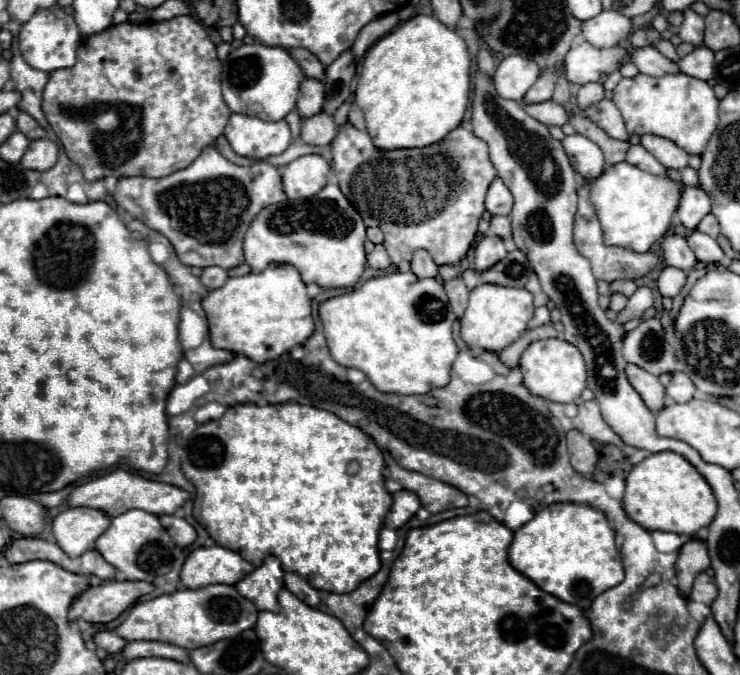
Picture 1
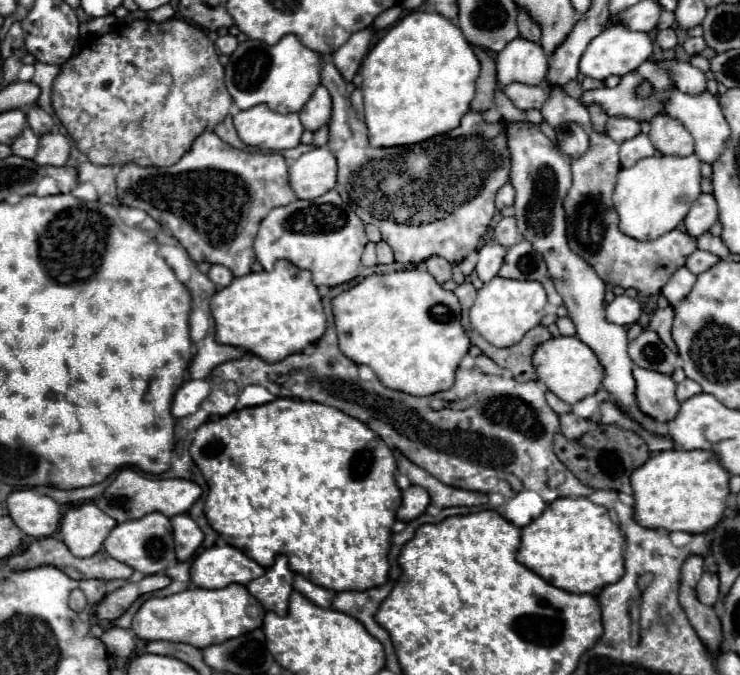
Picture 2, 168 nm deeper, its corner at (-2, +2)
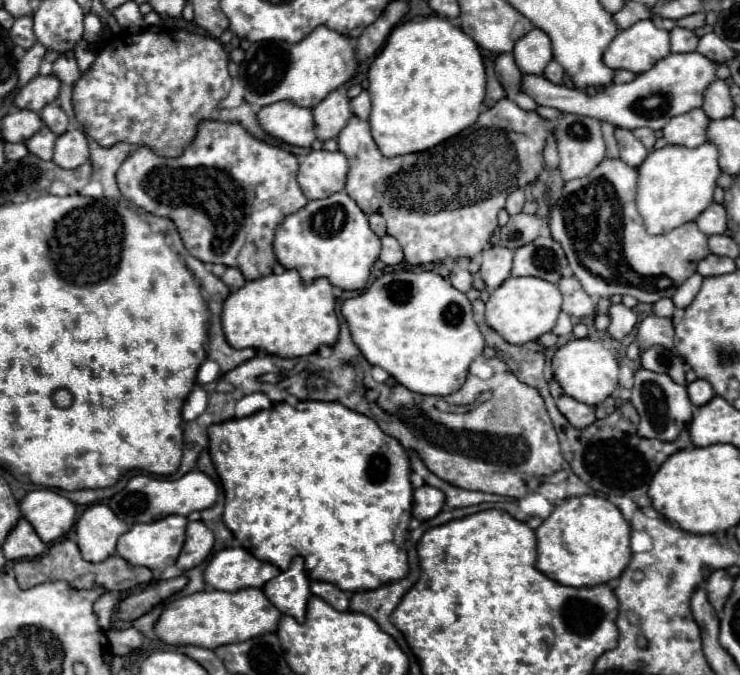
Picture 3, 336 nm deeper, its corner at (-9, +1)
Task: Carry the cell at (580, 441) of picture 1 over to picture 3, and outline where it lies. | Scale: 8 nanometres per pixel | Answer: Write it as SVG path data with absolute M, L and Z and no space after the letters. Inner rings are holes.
M561 394L557 398L557 408L561 410L561 414L575 426L575 428L585 428L589 424L595 422L595 412L591 406L581 404L577 400L573 400L567 394Z

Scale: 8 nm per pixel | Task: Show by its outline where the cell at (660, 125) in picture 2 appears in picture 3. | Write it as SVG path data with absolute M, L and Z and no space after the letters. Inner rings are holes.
M695 108L687 114L673 116L673 120L669 120L663 128L663 138L667 140L667 144L697 148L707 142L707 126L709 118L703 108Z

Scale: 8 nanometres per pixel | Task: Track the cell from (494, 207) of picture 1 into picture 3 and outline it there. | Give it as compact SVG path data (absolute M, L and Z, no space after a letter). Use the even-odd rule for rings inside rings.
M517 188L515 192L511 192L511 194L509 194L505 210L507 210L509 214L517 214L517 212L521 212L521 210L523 210L523 204L525 204L525 194L523 194L523 190L521 190L521 188Z

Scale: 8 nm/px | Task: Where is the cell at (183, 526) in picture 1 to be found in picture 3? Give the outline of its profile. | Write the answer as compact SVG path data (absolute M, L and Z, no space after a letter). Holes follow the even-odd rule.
M189 522L187 524L187 540L181 550L181 556L177 558L177 568L181 572L191 570L199 566L213 550L213 532L203 522Z

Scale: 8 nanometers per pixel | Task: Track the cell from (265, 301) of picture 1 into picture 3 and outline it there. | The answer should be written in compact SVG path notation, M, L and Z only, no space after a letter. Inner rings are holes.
M297 270L251 280L231 292L223 304L221 320L225 338L233 348L257 348L283 358L313 354L321 346L333 346L339 336L333 286L325 278L305 284Z

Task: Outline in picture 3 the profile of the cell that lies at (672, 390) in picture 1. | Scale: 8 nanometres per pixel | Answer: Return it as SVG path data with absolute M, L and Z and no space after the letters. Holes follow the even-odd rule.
M695 380L695 382L687 384L687 394L695 406L705 406L715 396L715 392L707 380Z

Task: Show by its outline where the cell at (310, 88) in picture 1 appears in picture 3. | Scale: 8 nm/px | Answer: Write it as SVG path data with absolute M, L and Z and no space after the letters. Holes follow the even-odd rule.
M341 86L313 108L317 138L321 142L329 138L337 138L337 134L347 126L351 116L353 112L351 112L351 104L347 98L347 90L345 86Z

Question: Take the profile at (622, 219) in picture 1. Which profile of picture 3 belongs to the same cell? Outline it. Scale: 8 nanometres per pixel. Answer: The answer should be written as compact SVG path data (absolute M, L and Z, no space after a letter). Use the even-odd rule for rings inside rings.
M713 142L701 144L701 148L681 148L675 144L653 150L639 166L637 208L645 220L649 234L665 234L673 228L695 220L711 202L713 190L721 168L717 164L719 150Z

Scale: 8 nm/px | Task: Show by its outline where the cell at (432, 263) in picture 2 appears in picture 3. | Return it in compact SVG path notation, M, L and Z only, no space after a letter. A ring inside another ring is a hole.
M455 266L455 268L451 270L449 280L451 280L451 284L453 284L457 290L461 290L461 292L469 292L469 290L473 288L473 274L471 274L469 270L465 270L465 268L459 268L459 266Z

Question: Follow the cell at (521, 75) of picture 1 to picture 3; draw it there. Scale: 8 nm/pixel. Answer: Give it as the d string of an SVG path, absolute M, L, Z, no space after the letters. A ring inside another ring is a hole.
M533 28L521 40L517 40L513 54L523 74L543 74L545 66L553 58L551 38L541 28Z

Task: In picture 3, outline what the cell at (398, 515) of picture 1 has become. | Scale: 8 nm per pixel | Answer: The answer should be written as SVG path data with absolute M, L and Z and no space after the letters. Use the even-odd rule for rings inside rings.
M421 486L415 490L413 500L413 518L417 520L429 520L435 518L445 504L445 494L433 486Z

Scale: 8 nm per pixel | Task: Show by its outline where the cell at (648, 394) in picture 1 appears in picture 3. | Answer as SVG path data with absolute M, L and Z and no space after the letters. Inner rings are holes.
M639 368L635 372L635 384L633 384L633 396L631 402L639 414L639 428L637 428L637 436L645 436L645 438L657 438L663 442L671 442L679 436L679 432L689 424L691 420L691 410L693 404L687 396L685 386L675 384L669 376L665 374L657 374L657 372L649 372L645 368Z

